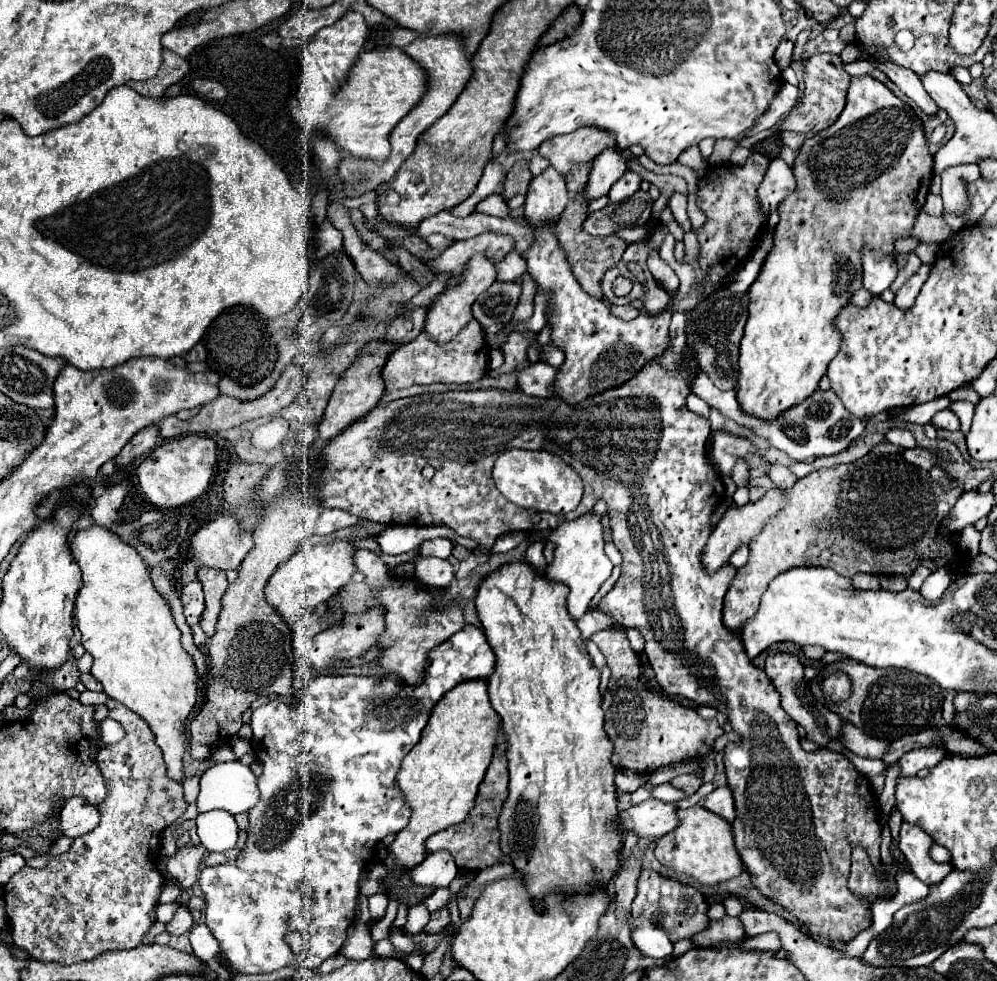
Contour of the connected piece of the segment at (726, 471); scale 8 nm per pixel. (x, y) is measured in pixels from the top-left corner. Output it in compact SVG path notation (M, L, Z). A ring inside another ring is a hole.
M716 432L712 436L712 462L718 476L730 476L734 460L746 460L750 468L772 468L774 464L762 456L762 452L744 436Z

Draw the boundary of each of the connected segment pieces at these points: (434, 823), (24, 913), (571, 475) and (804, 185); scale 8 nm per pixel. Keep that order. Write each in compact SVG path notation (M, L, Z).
M484 680L458 684L458 688L446 692L446 696L434 706L434 712L422 730L422 740L402 760L402 768L398 772L398 786L412 808L412 816L410 824L398 832L396 840L388 846L388 866L398 864L412 868L420 864L426 858L426 838L460 824L468 816L474 806L478 784L492 760L500 732L502 720L490 706Z
M110 700L106 706L110 710L110 718L118 720L126 728L126 736L116 744L104 746L98 754L100 770L110 786L108 796L100 806L100 826L94 832L74 840L70 852L52 858L40 870L30 866L22 868L4 886L6 914L12 924L14 944L42 962L74 964L80 960L90 960L106 950L128 950L140 944L142 936L154 924L150 912L158 904L158 896L166 882L156 868L160 834L188 808L182 794L182 784L172 782L166 776L162 750L158 748L150 726L136 712L126 710L118 700Z
M508 450L494 464L494 482L504 498L522 508L544 510L552 514L568 514L582 498L582 480L578 472L564 464L561 458L547 450Z
M872 76L852 78L842 114L830 128L802 144L792 172L796 190L778 206L780 220L774 228L774 244L748 290L750 316L740 342L736 398L744 412L764 420L774 420L782 410L800 404L818 388L842 342L834 320L850 304L852 294L862 288L862 250L870 248L894 258L898 256L894 244L898 238L910 238L912 224L926 202L934 174L920 118L888 86Z

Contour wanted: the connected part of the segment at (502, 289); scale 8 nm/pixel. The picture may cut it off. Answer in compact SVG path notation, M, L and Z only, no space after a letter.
M496 282L474 302L474 318L482 324L486 334L500 332L510 320L518 304L520 282Z

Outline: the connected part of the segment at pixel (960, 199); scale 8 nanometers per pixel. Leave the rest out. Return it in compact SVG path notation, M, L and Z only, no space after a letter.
M954 166L942 172L942 200L946 214L964 216L970 210L970 198L966 186L976 182L978 178L980 170L968 166Z

